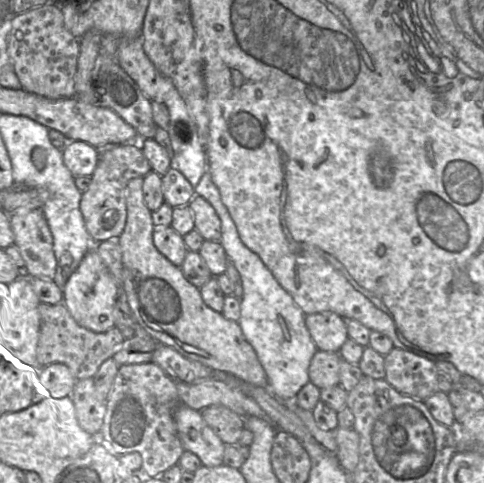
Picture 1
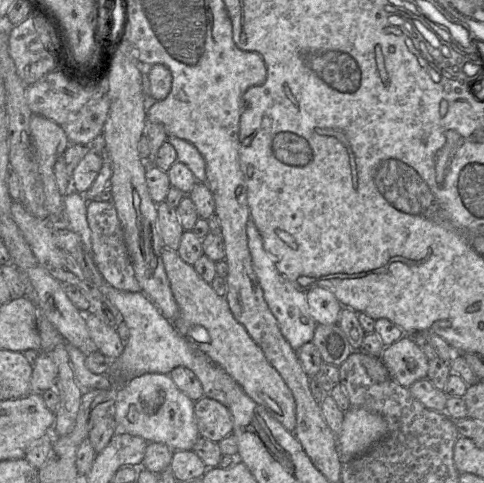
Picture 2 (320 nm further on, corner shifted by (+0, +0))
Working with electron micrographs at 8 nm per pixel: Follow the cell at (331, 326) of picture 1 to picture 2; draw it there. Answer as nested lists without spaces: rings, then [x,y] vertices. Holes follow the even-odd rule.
[[[316,287],[306,293],[309,313],[317,324],[330,325],[339,320],[342,304],[326,288]]]

